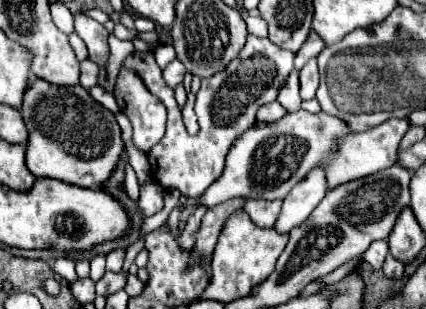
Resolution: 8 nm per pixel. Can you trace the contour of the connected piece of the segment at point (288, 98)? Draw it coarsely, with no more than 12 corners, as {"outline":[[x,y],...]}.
{"outline":[[291,72],[277,102],[289,112],[301,108],[299,72]]}

